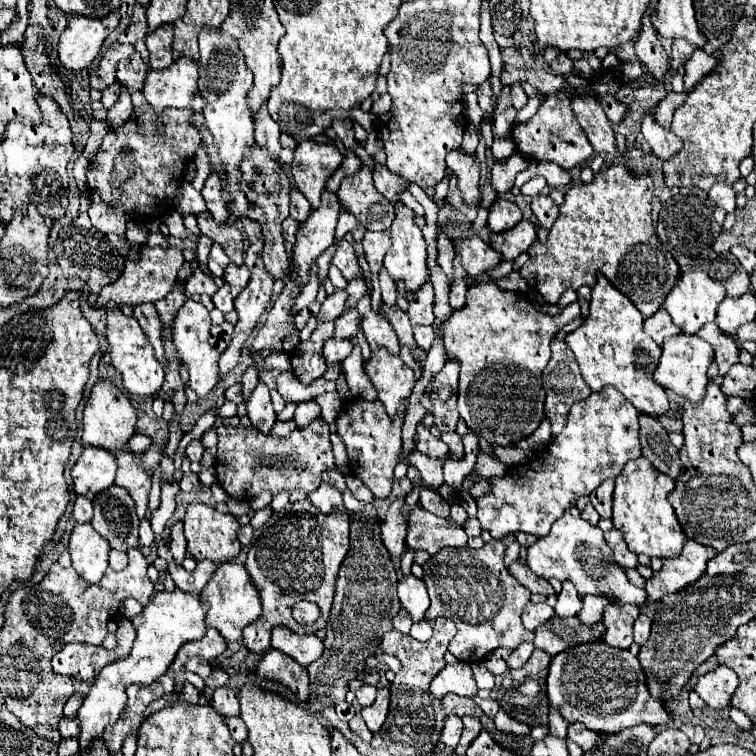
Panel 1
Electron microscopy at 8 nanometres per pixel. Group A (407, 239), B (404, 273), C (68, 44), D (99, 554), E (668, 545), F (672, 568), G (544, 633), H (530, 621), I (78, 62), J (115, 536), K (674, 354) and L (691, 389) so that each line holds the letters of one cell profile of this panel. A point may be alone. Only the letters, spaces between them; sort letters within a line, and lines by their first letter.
A B
C I
D
E
F
G
H
J
K L

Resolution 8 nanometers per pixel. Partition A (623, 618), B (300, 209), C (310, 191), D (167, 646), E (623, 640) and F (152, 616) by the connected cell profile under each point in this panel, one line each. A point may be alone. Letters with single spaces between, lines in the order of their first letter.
A E
B
C
D F

